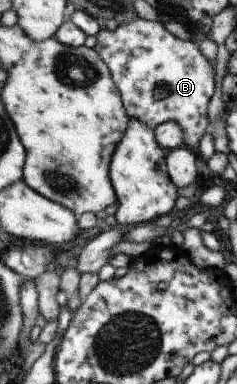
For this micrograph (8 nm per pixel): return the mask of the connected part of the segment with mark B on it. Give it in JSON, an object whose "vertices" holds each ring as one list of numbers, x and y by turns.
{"vertices":[[138,18,133,22,119,26,114,31,104,28,98,36,100,43,97,52,109,64,114,81,124,96,125,106,131,118,141,119,150,127,157,129,169,121,178,122,187,135,187,146,198,152,204,132,210,132,208,108,218,90,218,78,214,62,202,52,196,41,187,41,174,36,161,21,152,22]]}

